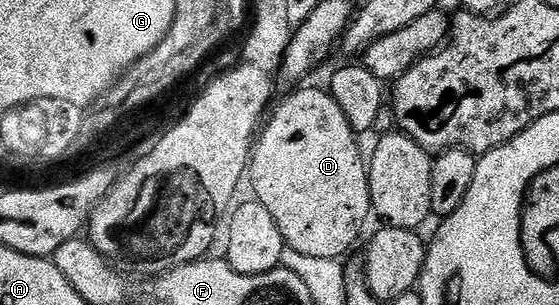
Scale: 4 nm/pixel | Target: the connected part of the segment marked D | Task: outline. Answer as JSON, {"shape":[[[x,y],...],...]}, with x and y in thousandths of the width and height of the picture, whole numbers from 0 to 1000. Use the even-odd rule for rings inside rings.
{"shape":[[[538,282],[535,292],[530,292],[538,292],[538,298],[530,298],[524,311],[512,315],[501,341],[496,334],[490,361],[485,367],[483,387],[470,407],[469,426],[463,433],[462,452],[451,485],[447,600],[451,587],[451,626],[458,636],[453,639],[456,662],[467,666],[483,698],[483,711],[490,711],[490,738],[497,738],[497,764],[504,764],[510,810],[533,820],[553,843],[608,856],[615,849],[614,836],[642,790],[644,767],[651,757],[651,728],[657,725],[658,705],[662,718],[662,708],[667,702],[662,593],[658,590],[658,541],[653,511],[644,511],[644,469],[637,459],[642,456],[640,436],[626,410],[626,397],[619,397],[619,377],[612,370],[612,357],[605,357],[605,331],[597,331],[594,308],[581,295],[581,289],[578,298],[572,285],[542,285]]]}

